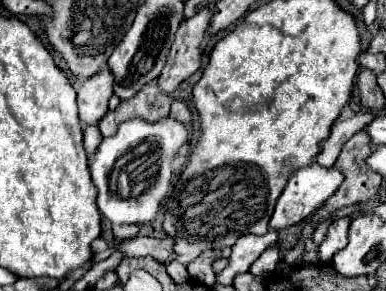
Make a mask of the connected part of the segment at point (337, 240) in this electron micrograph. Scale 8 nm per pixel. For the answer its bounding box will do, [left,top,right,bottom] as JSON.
[319,216,351,262]

